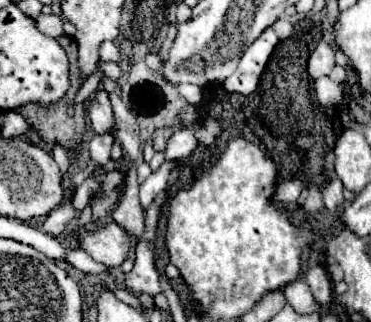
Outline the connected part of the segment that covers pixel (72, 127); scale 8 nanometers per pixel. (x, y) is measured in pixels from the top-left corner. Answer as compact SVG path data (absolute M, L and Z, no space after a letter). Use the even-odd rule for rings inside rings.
M62 35L62 37L58 37L58 43L62 45L62 49L64 49L66 55L68 55L70 79L72 79L70 91L66 93L66 97L64 97L56 107L42 107L42 105L30 103L30 105L24 105L24 107L16 109L16 113L20 113L20 115L28 121L28 125L38 131L38 135L40 135L46 143L50 143L50 145L60 145L60 147L66 149L72 157L78 157L78 151L80 151L80 145L82 145L82 137L84 137L84 133L86 133L86 129L88 129L88 119L86 119L86 105L84 105L84 103L74 103L74 99L76 99L76 93L80 91L80 87L84 85L86 77L80 77L80 73L76 73L76 53L78 53L76 41L74 41L72 37L68 37L68 35ZM70 103L74 103L74 117L70 117L70 115L66 113L66 109L68 109Z

